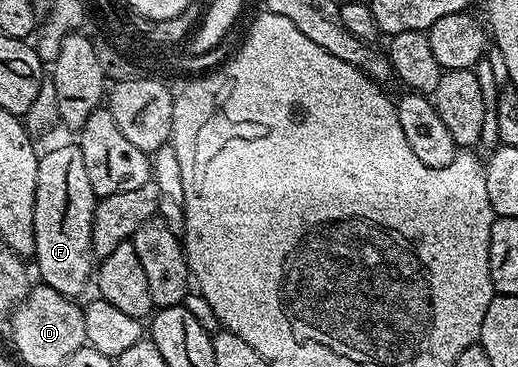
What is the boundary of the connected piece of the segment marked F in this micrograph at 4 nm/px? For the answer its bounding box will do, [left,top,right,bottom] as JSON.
[34,146,97,297]

